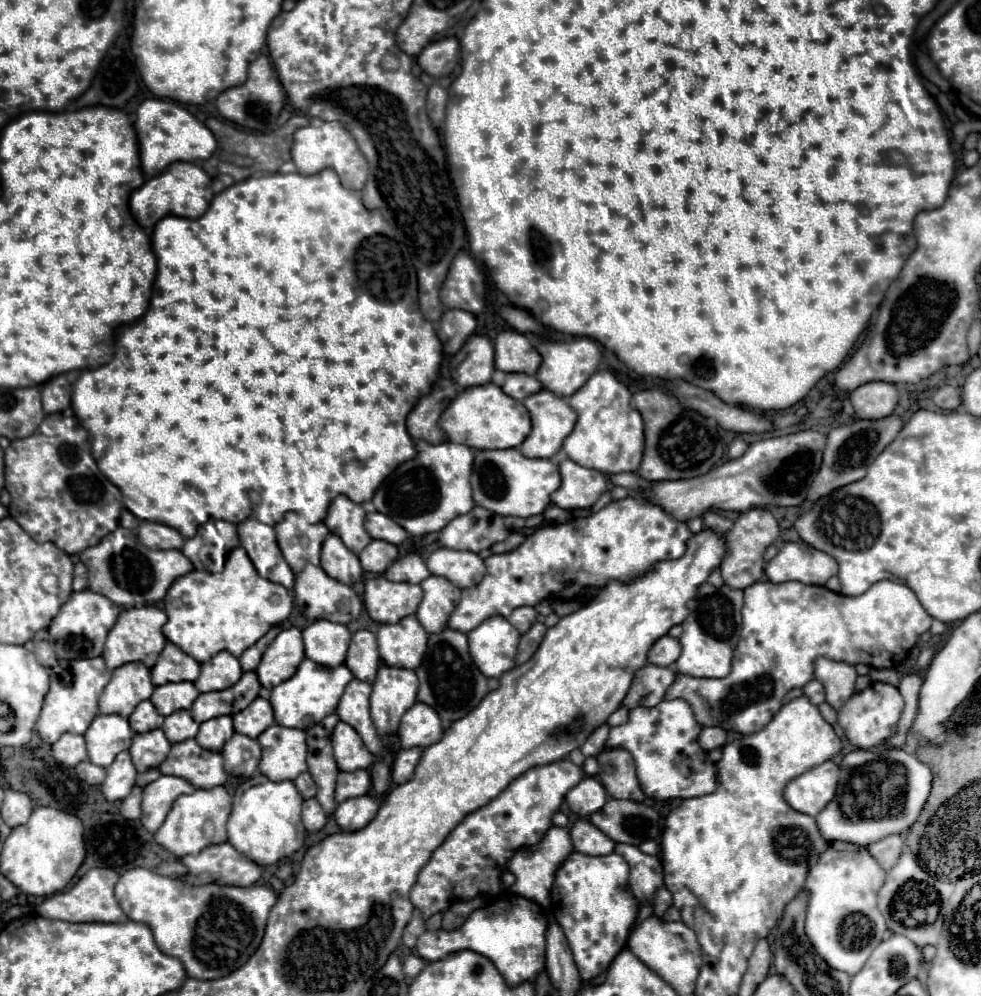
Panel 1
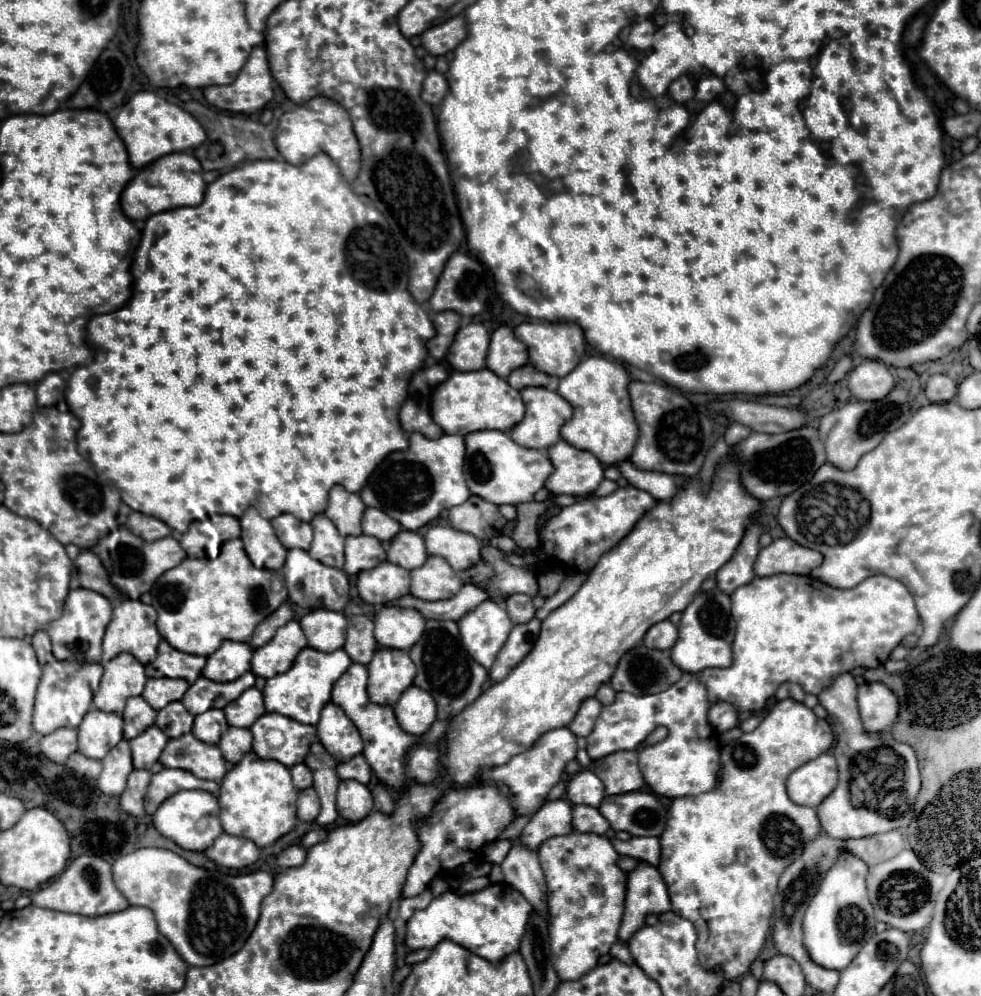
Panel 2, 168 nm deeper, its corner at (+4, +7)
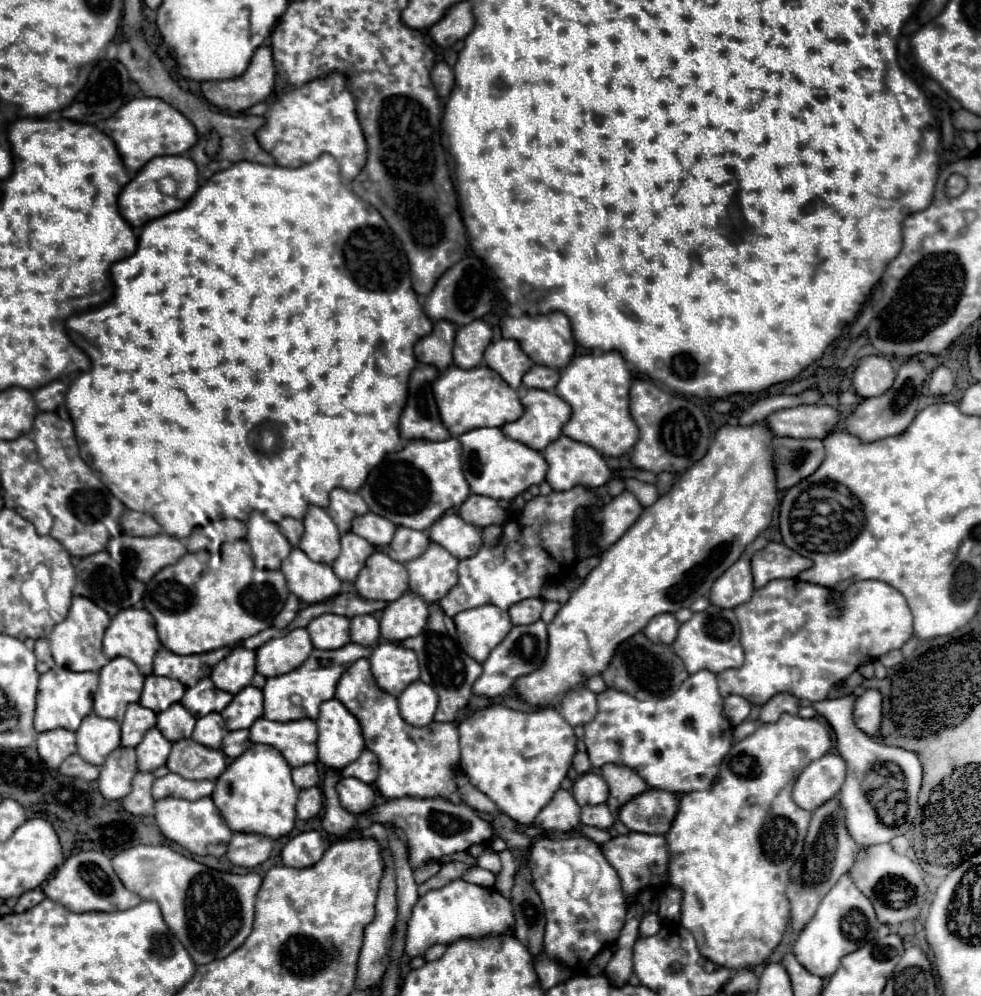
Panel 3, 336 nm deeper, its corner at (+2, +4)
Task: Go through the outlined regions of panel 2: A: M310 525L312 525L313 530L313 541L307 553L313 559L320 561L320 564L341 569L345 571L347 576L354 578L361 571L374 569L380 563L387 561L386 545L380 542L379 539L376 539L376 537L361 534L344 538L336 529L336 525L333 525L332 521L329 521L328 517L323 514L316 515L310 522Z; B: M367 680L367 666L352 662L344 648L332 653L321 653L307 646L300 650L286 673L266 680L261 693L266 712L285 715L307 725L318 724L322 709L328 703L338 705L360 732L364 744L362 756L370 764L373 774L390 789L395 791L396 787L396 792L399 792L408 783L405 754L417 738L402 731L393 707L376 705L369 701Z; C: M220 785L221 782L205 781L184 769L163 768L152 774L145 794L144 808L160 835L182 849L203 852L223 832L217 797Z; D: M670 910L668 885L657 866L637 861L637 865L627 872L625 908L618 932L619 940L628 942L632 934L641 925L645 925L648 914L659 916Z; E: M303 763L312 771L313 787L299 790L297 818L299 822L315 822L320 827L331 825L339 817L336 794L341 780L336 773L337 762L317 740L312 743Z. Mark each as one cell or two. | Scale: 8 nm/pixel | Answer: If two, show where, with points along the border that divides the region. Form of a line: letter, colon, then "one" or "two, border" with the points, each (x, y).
A: two, border (345, 538), (344, 554), (343, 569)
B: two, border (352, 662), (333, 685), (330, 696), (331, 702)
C: two, border (216, 794), (201, 788), (180, 789), (174, 792), (150, 815)
D: one
E: two, border (313, 787), (320, 803), (320, 809), (315, 821)

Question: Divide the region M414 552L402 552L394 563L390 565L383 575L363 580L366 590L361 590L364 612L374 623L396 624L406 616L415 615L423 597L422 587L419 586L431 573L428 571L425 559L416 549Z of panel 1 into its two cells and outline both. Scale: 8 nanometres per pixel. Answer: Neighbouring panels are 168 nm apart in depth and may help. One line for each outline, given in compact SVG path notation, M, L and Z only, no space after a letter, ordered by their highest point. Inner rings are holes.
M416 549L414 552L402 552L394 563L390 565L383 574L387 580L392 582L408 582L410 584L419 585L426 580L431 573L428 571L425 559L420 556Z
M384 575L363 580L366 590L361 590L364 612L374 623L396 624L406 616L415 615L423 597L422 587L408 582L392 582Z

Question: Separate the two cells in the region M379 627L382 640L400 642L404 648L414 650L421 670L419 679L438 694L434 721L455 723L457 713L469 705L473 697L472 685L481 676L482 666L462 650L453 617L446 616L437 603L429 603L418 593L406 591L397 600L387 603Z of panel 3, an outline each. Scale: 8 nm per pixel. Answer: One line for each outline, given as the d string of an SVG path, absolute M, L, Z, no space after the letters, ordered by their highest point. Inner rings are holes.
M406 591L383 609L379 619L382 640L399 643L416 636L426 626L428 615L429 602L425 597Z
M429 603L429 615L422 632L405 638L400 643L404 648L414 650L421 670L419 679L434 688L438 694L439 702L434 721L455 723L457 713L469 705L469 700L473 697L472 685L481 676L482 666L462 650L453 617L446 616L437 603Z

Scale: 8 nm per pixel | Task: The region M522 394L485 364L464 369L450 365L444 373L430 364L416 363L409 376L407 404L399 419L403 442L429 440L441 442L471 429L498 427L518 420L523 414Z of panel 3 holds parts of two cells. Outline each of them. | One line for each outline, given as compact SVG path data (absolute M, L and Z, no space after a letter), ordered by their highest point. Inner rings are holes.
M416 363L409 376L407 404L399 419L399 433L403 442L429 440L441 442L451 437L442 423L432 390L432 382L439 375L430 364Z
M485 364L464 369L458 365L450 365L444 373L439 373L432 382L435 404L442 423L450 431L451 437L460 436L471 429L498 427L518 420L523 414L522 394L514 389Z

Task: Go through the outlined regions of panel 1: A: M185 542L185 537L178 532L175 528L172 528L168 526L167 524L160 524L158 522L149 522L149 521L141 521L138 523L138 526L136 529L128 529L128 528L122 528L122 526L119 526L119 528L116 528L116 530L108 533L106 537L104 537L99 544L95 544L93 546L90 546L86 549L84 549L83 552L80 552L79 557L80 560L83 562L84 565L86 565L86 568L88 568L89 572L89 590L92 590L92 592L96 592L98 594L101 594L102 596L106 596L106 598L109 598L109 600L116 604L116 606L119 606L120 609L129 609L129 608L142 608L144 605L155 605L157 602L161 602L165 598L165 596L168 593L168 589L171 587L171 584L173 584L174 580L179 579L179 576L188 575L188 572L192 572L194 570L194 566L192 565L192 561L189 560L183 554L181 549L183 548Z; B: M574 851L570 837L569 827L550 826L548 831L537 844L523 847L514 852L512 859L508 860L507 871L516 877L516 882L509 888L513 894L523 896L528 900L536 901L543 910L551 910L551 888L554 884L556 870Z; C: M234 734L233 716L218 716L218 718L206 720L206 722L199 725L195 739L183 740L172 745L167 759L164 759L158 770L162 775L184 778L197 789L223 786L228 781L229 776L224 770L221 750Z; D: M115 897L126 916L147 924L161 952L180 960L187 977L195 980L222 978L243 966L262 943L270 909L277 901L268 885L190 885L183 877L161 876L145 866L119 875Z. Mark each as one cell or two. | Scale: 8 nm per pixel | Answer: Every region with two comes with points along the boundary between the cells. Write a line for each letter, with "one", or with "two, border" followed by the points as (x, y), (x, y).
A: two, border (136, 529), (137, 537), (148, 547), (180, 550)
B: one
C: two, border (195, 739), (204, 748), (220, 753)
D: one

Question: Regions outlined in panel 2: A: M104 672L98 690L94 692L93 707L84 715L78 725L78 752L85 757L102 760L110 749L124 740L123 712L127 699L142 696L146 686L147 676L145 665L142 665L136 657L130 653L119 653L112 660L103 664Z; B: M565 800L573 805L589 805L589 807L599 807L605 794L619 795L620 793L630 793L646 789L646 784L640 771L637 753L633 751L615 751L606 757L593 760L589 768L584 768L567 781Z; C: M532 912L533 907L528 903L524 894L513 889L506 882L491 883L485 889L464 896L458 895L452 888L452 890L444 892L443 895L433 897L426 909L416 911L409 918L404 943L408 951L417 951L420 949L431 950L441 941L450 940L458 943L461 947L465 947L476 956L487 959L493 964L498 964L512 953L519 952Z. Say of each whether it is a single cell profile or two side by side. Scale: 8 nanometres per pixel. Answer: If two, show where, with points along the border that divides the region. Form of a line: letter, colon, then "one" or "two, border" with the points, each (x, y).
A: two, border (93, 707), (107, 711), (121, 715)
B: two, border (589, 767), (603, 783), (605, 793)
C: one

